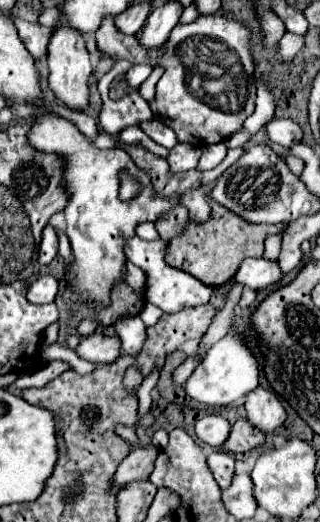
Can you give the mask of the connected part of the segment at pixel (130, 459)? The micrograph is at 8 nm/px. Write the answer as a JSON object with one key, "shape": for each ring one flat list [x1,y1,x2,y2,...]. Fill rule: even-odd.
{"shape":[[152,443,135,448,118,466,112,477,112,483,126,484,140,479,148,480,154,469,158,452]]}

